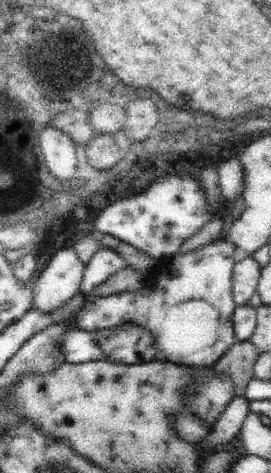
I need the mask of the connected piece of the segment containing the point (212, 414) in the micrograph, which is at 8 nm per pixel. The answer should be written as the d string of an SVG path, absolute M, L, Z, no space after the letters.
M178 365L180 369L192 371L192 379L182 385L180 401L184 413L192 413L196 419L214 427L228 403L236 397L234 381L230 373L216 371L206 365Z

